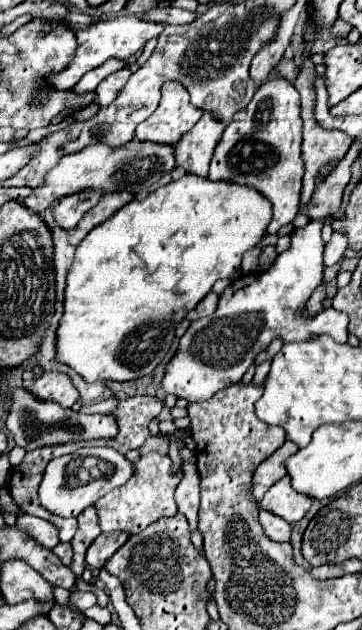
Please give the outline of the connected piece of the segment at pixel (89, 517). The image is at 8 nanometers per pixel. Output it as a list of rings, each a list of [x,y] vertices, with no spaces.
[[[88,507],[84,513],[78,515],[78,531],[72,539],[72,549],[74,549],[74,561],[72,561],[72,571],[76,575],[76,581],[80,581],[84,563],[86,563],[86,549],[92,545],[92,541],[100,535],[100,525],[96,517],[96,509]]]

